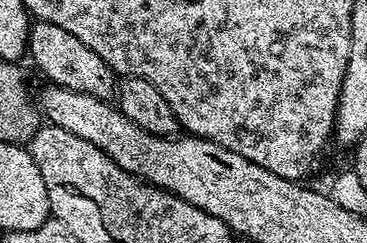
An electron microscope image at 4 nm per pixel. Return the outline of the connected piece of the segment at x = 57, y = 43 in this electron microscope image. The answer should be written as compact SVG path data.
M33 22L28 29L27 54L30 59L32 55L37 69L48 78L49 84L86 93L95 99L108 101L113 98L117 76L108 68L106 61L102 61L102 57L94 53L94 49L86 49L86 45L82 45L82 41L74 37L74 33L66 33L62 25Z

